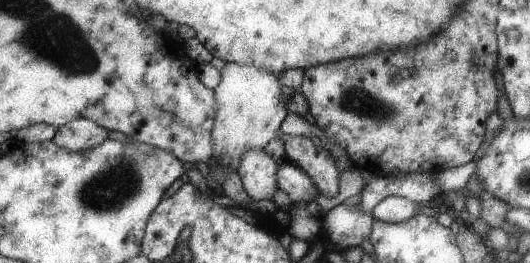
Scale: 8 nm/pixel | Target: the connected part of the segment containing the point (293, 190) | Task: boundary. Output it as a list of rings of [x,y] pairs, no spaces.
[[[288,159],[279,161],[277,184],[278,188],[283,190],[293,203],[310,203],[319,194],[312,178]]]

